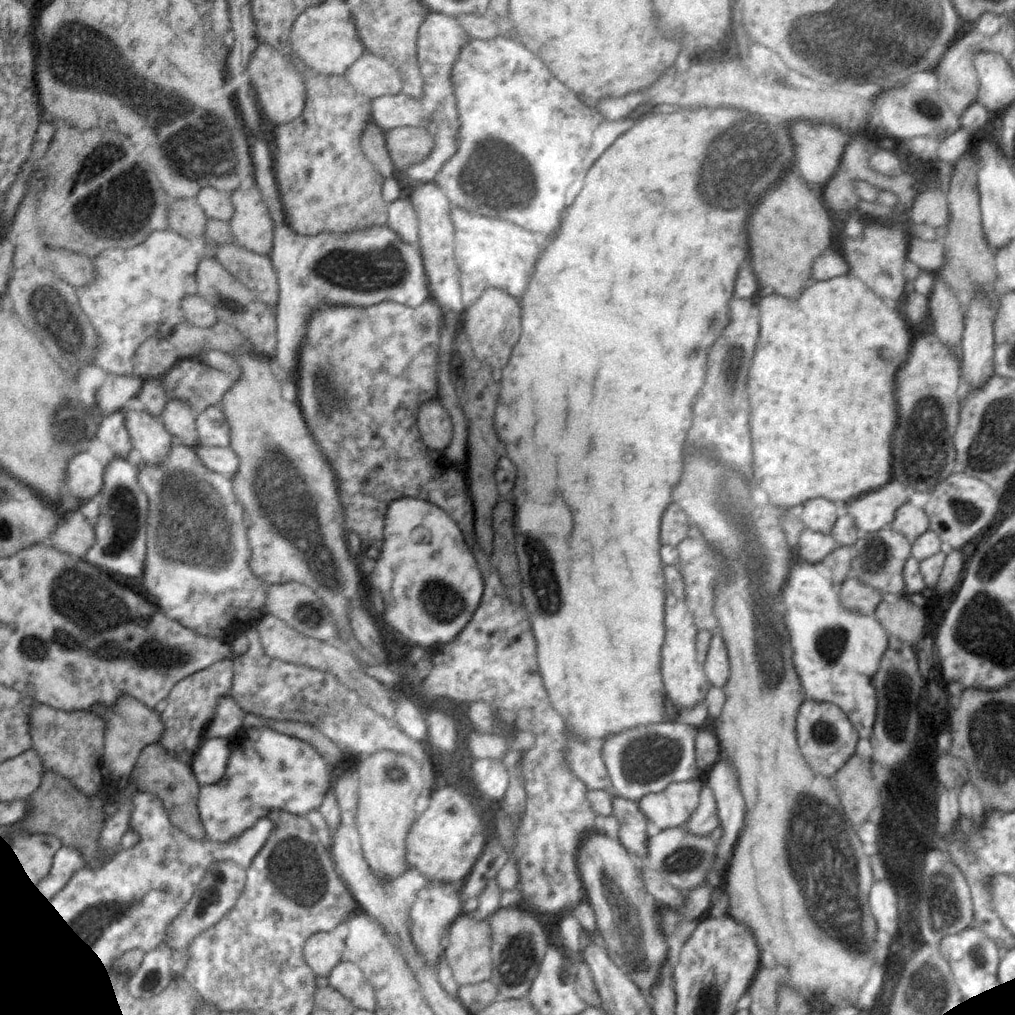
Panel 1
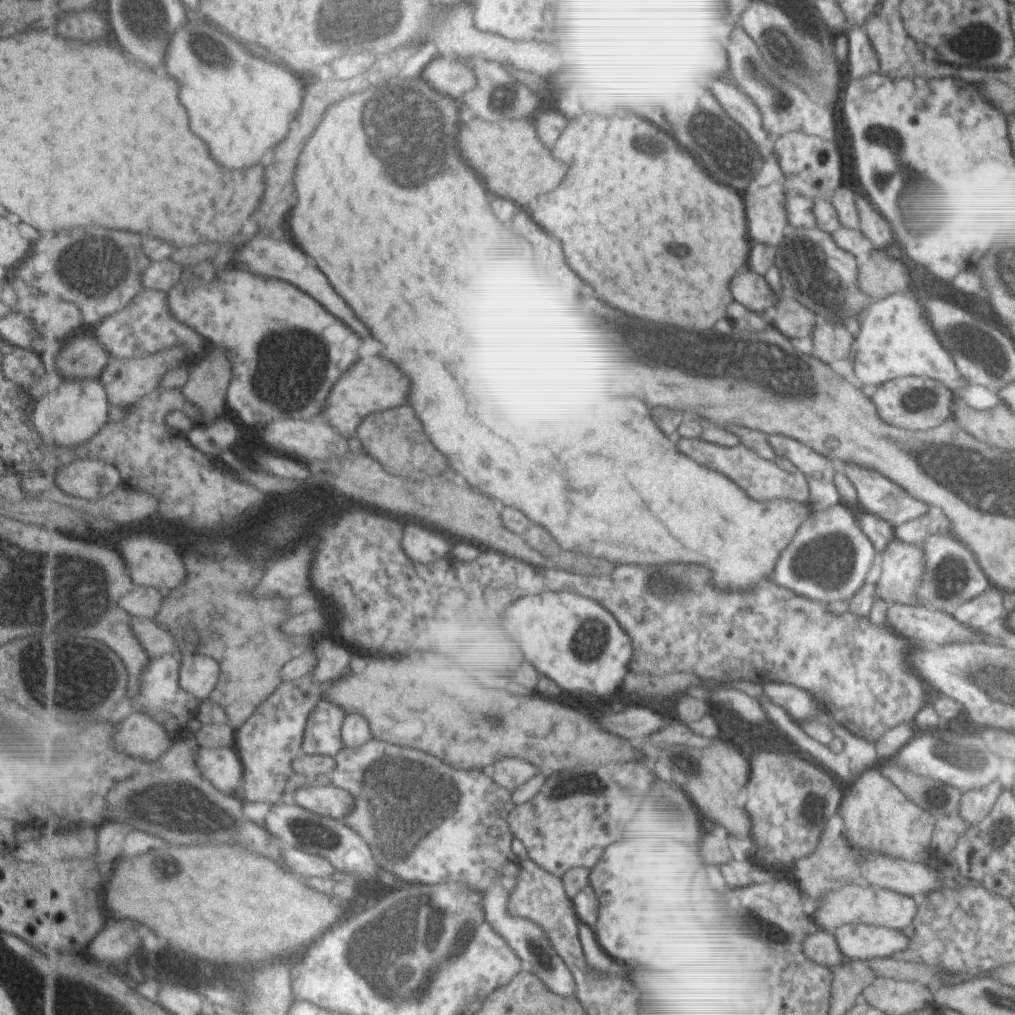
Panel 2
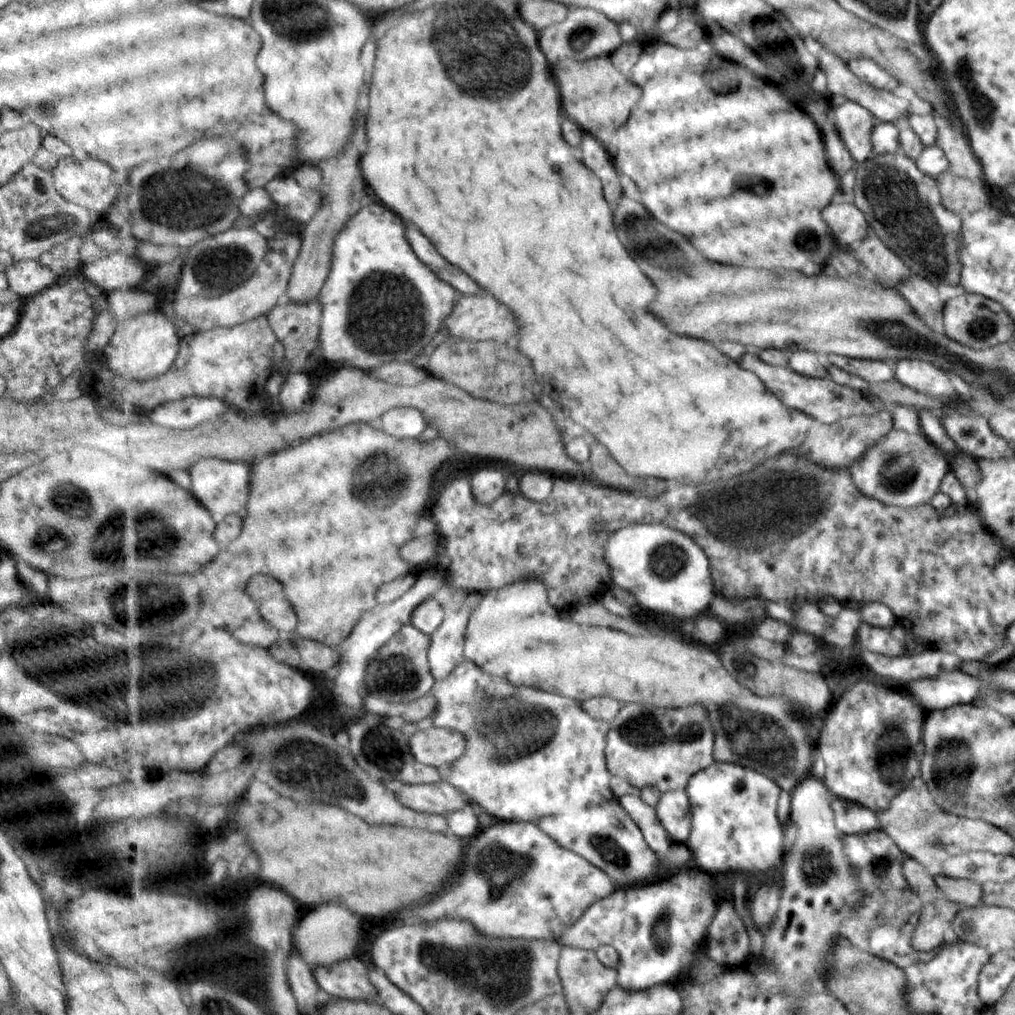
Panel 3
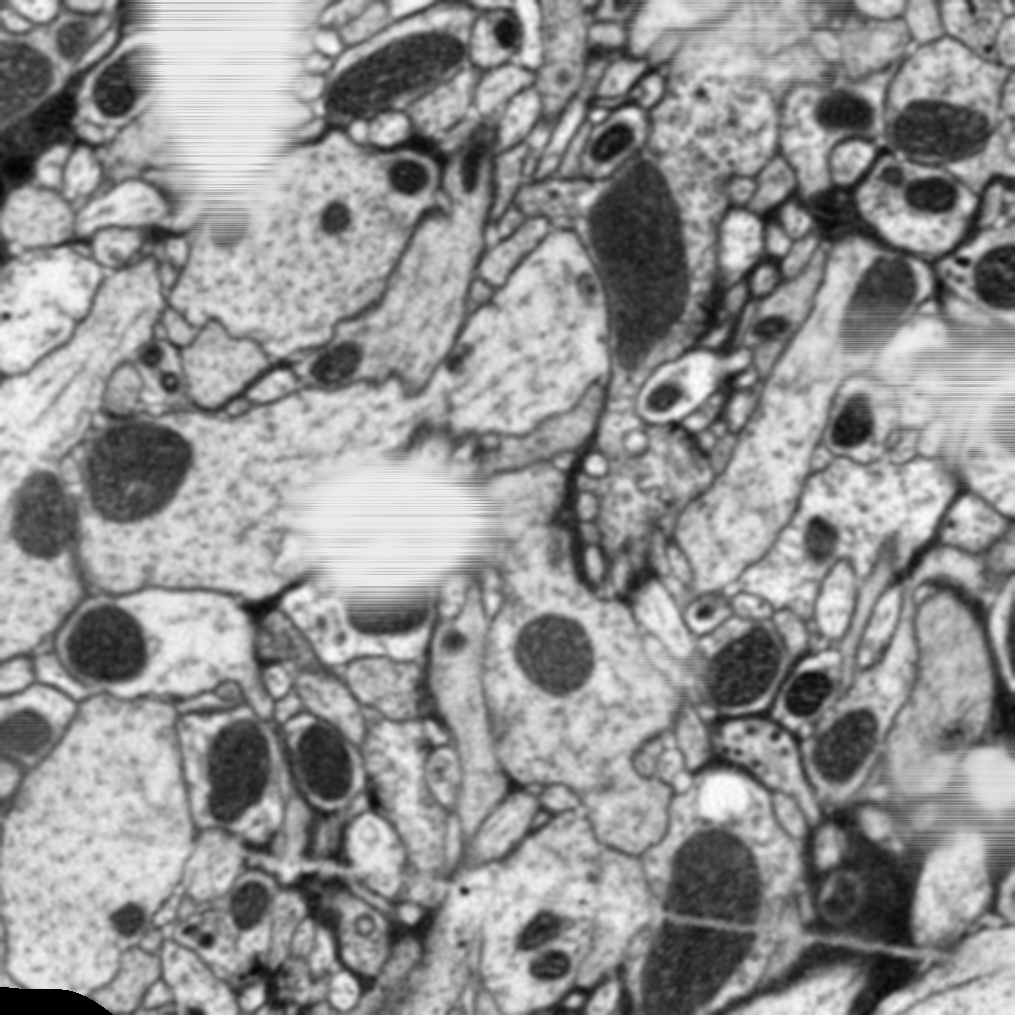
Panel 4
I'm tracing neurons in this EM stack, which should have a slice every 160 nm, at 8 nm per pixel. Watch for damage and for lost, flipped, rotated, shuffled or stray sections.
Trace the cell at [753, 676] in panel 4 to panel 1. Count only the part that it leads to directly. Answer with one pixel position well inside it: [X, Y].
[213, 432]

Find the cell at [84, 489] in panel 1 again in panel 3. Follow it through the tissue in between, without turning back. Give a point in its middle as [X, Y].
[436, 799]

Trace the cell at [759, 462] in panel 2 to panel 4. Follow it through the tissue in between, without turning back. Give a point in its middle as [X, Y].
[495, 265]

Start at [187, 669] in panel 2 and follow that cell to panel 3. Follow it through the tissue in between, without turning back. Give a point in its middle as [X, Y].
[280, 612]

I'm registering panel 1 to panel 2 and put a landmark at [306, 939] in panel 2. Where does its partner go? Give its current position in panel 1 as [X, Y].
[37, 536]

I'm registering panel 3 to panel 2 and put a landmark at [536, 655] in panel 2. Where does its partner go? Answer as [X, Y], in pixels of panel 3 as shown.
[618, 585]

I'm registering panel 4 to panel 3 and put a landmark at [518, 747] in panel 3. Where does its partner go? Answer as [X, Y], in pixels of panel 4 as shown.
[841, 554]

